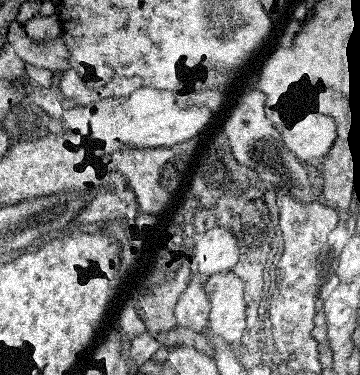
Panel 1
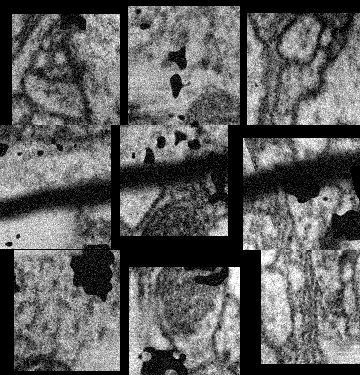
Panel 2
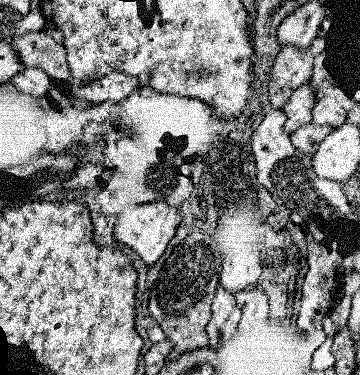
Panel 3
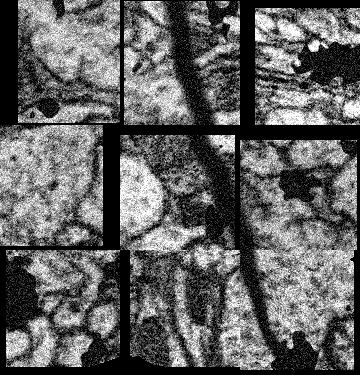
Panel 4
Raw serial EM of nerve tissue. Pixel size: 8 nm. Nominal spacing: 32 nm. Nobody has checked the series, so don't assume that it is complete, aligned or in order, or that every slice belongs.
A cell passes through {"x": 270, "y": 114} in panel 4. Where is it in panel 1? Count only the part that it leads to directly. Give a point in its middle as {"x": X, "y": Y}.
{"x": 228, "y": 321}

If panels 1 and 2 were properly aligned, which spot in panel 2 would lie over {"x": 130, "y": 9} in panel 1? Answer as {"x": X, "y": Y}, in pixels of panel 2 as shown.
{"x": 136, "y": 48}

